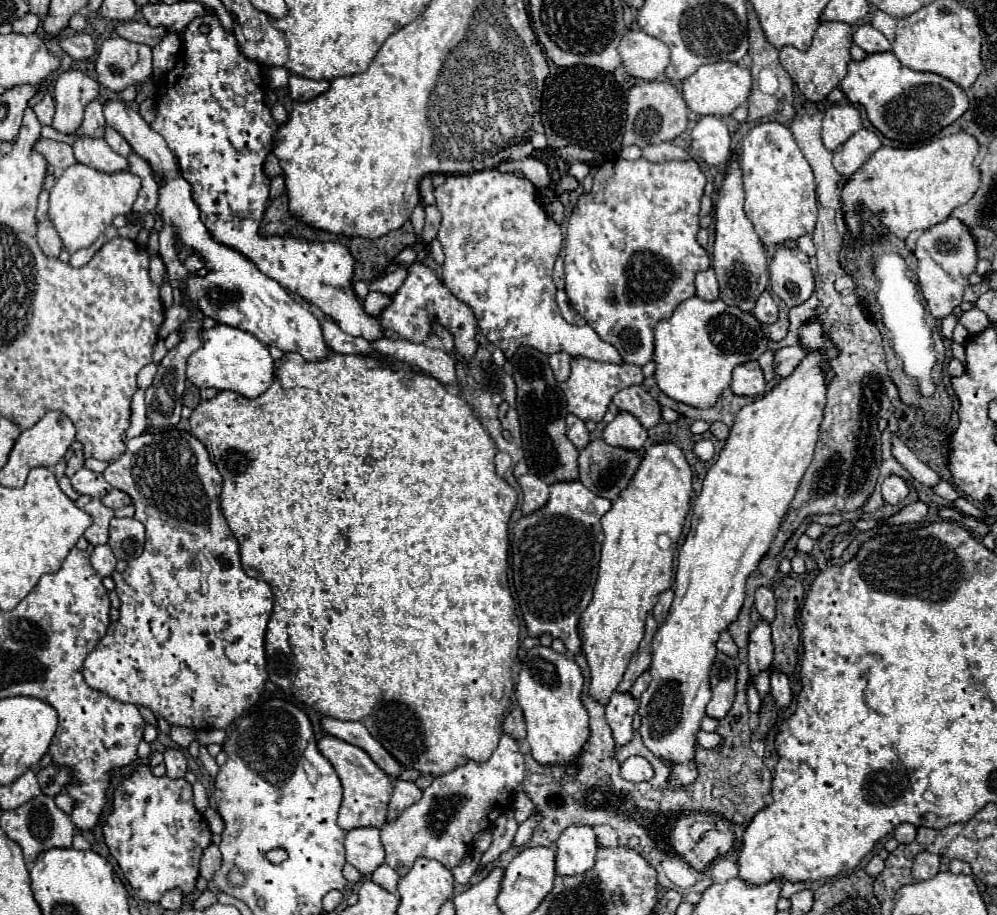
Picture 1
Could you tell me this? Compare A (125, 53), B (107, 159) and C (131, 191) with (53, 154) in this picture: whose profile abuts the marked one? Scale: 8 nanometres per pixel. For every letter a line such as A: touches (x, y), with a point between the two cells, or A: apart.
A: apart
B: touches (74, 153)
C: touches (70, 165)

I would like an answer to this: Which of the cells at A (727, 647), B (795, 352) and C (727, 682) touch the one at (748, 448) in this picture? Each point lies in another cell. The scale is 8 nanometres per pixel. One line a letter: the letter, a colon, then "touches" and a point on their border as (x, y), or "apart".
A: touches (718, 639)
B: touches (799, 364)
C: touches (710, 684)

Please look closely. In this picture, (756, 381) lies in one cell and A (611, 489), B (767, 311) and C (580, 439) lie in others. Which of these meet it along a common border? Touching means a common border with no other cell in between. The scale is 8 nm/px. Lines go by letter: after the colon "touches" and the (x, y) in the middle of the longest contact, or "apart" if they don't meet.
A: apart
B: apart
C: apart

